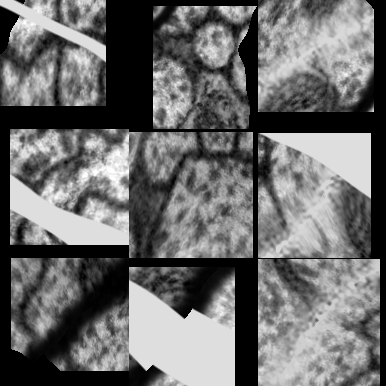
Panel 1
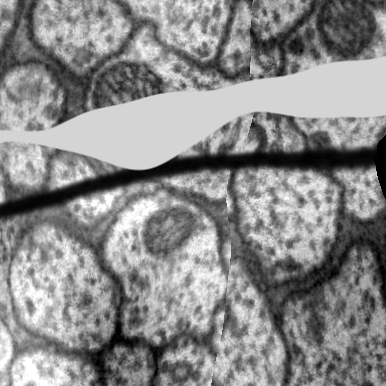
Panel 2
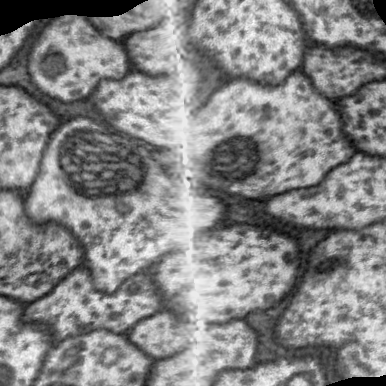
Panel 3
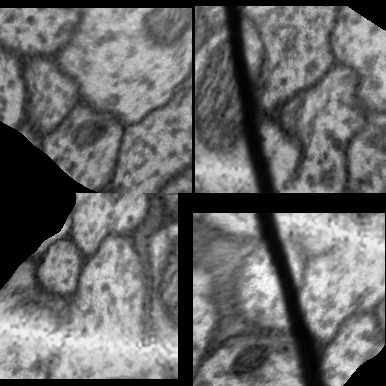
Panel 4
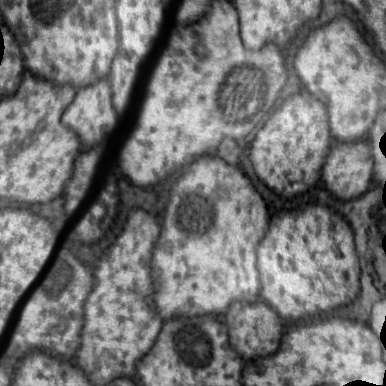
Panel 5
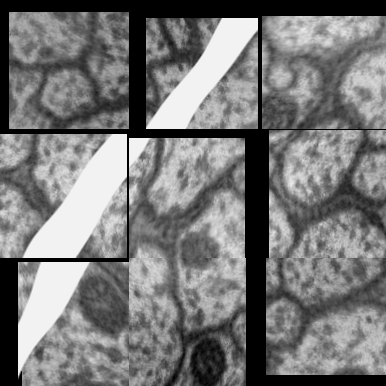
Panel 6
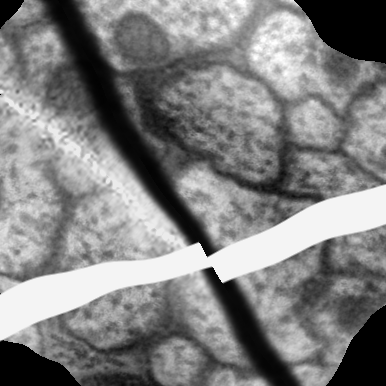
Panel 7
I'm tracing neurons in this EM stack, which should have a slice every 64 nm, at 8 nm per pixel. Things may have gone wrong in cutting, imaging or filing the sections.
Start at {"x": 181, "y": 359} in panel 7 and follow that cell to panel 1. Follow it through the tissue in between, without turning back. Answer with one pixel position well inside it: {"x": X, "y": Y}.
{"x": 213, "y": 46}

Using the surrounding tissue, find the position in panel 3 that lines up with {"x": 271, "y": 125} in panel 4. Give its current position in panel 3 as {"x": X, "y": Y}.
{"x": 83, "y": 258}

